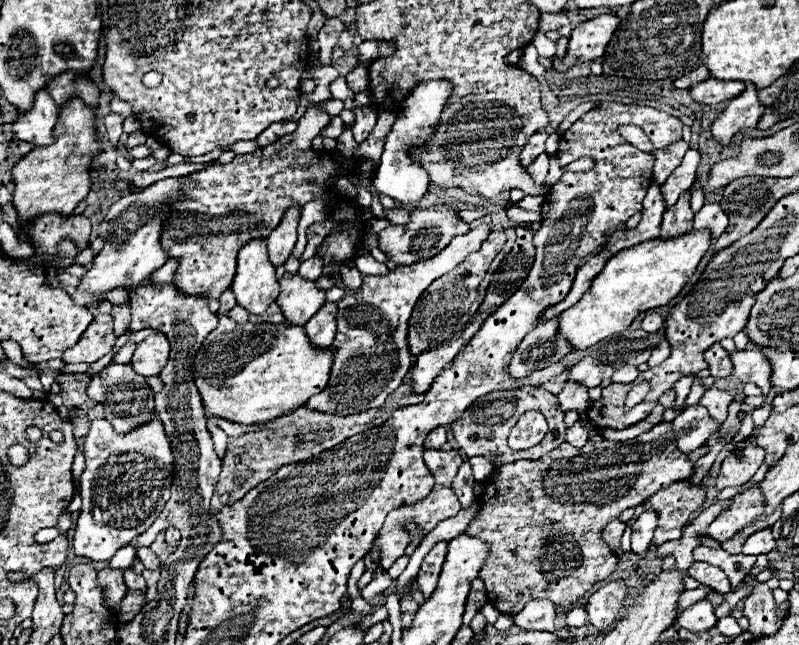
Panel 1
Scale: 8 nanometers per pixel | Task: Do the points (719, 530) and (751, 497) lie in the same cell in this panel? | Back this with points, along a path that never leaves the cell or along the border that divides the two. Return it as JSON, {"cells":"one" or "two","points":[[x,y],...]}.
{"cells":"one","points":[[741,513]]}

